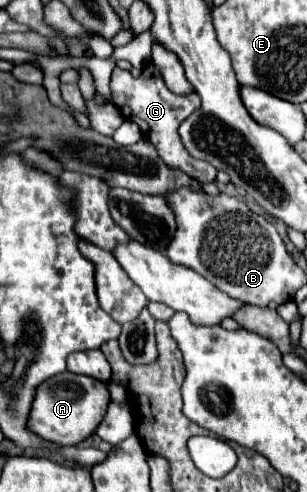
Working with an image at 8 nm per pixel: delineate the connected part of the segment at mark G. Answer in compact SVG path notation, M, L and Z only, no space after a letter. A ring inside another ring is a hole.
M150 63L140 77L132 77L130 71L122 71L122 69L114 69L112 73L112 103L120 109L122 117L136 123L142 131L142 135L154 143L154 147L158 149L158 155L164 159L166 165L170 167L178 167L182 169L184 173L188 173L190 177L196 177L198 181L204 181L204 183L212 183L216 179L216 169L210 165L210 163L204 163L200 159L192 159L192 155L188 155L188 151L184 149L182 145L182 139L178 135L178 127L180 123L192 113L192 111L198 111L200 109L200 97L198 93L192 93L192 95L174 95L172 91L166 89L158 69Z

